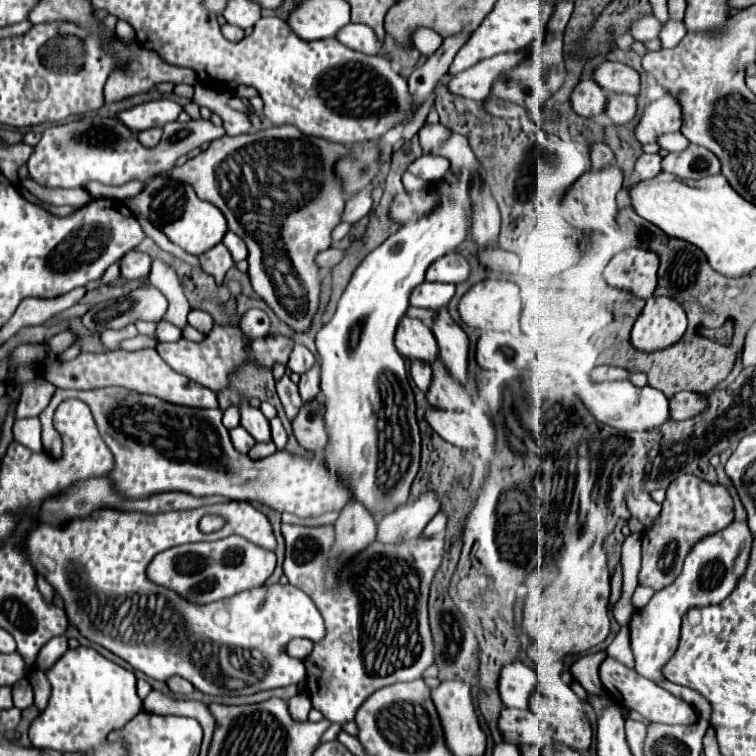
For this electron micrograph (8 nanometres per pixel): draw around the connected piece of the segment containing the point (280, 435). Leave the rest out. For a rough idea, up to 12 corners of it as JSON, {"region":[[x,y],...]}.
{"region":[[280,418],[270,420],[272,440],[278,450],[284,450],[288,436]]}

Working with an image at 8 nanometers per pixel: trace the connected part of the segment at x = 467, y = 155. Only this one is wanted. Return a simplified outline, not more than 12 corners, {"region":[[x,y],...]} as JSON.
{"region":[[460,134],[444,144],[438,154],[448,158],[450,168],[472,168],[478,162]]}

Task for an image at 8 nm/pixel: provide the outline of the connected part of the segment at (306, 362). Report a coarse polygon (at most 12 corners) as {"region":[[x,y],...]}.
{"region":[[294,344],[288,368],[302,374],[316,358],[306,346]]}

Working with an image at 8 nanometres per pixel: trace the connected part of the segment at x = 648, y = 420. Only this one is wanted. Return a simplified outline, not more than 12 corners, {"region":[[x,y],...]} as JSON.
{"region":[[630,380],[578,390],[596,420],[654,430],[670,420],[668,398]]}

